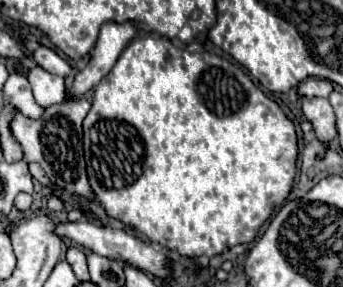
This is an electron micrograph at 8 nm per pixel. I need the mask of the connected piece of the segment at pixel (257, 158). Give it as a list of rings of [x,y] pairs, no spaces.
[[[145,36],[135,38],[119,56],[113,70],[99,82],[93,92],[93,106],[83,122],[83,148],[85,148],[85,162],[87,162],[87,178],[91,190],[105,212],[145,234],[151,242],[161,244],[163,248],[189,258],[199,256],[217,256],[227,252],[235,244],[251,244],[261,226],[273,214],[277,206],[285,202],[291,192],[295,180],[295,166],[297,166],[297,136],[293,122],[283,114],[283,110],[269,100],[253,82],[251,78],[233,62],[209,54],[209,52],[189,52],[163,36]]]

